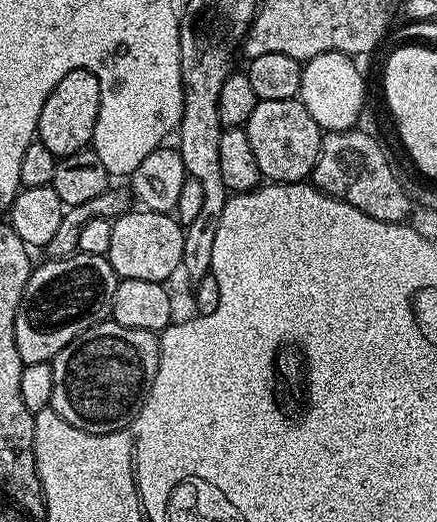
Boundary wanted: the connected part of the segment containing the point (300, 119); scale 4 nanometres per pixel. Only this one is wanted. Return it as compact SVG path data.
M298 97L259 101L253 108L253 116L249 116L245 129L249 145L253 148L253 156L257 159L257 168L261 168L264 179L272 183L310 179L323 134L321 127L315 123L313 116L309 116Z

